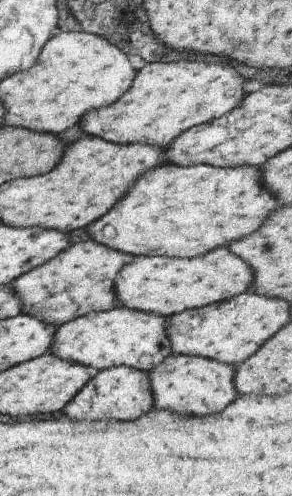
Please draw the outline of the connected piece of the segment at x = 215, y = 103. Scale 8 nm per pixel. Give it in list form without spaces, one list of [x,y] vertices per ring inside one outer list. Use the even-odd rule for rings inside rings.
[[[192,59],[147,63],[115,103],[85,113],[80,126],[88,136],[108,142],[142,143],[167,149],[180,133],[233,111],[247,95],[243,89],[245,81],[231,65]]]

